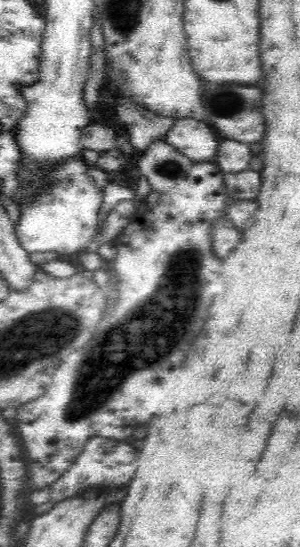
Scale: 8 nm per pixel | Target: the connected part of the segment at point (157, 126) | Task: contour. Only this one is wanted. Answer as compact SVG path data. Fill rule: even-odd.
M129 98L117 100L117 116L121 118L123 126L129 128L131 146L141 152L149 150L157 140L167 140L167 132L177 122L177 118L159 116L155 112L149 112L147 108L133 106Z

